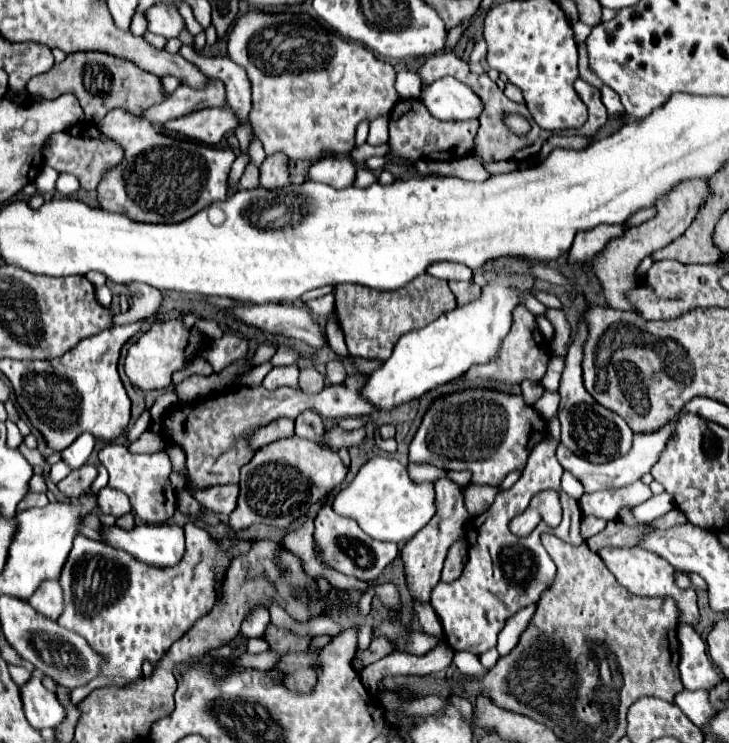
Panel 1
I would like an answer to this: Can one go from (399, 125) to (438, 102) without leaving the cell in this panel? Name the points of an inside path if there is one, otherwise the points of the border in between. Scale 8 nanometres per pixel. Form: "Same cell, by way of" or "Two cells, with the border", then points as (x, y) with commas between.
Two cells, with the border (420, 98), (421, 102), (428, 108), (428, 111), (430, 111), (430, 113), (434, 117), (437, 117), (442, 121), (479, 120)

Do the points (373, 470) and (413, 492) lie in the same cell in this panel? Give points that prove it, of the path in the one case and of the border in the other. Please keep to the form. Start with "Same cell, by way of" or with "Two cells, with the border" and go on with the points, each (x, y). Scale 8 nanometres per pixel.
Same cell, by way of (394, 481)

